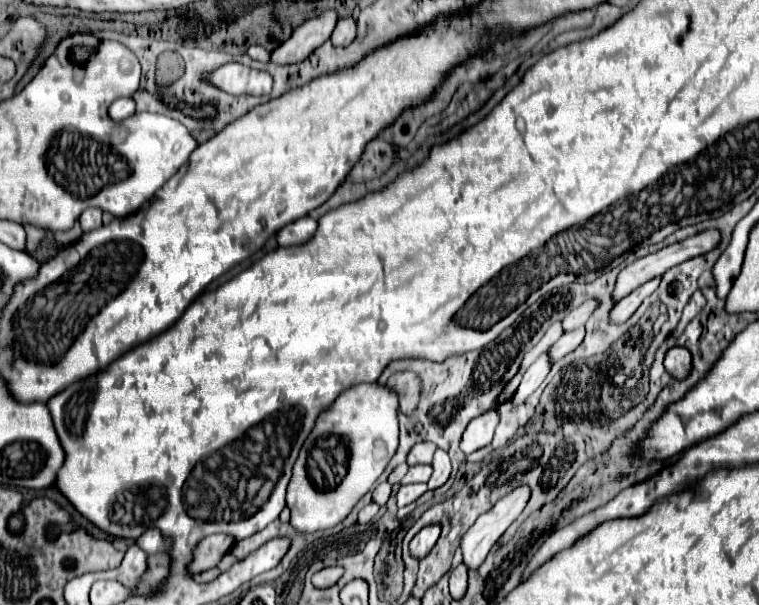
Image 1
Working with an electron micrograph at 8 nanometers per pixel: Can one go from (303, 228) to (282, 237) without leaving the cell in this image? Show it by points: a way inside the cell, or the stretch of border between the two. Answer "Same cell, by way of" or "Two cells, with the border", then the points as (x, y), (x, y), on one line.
Same cell, by way of (290, 239)

